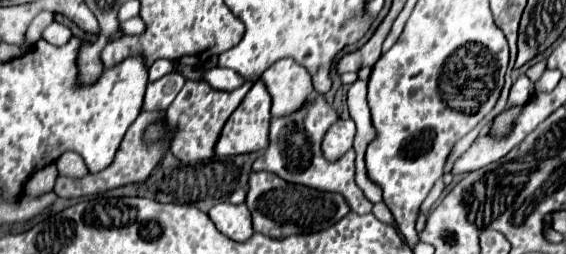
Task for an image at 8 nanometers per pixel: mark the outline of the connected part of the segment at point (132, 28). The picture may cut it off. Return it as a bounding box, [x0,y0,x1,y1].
[120,17,145,35]

